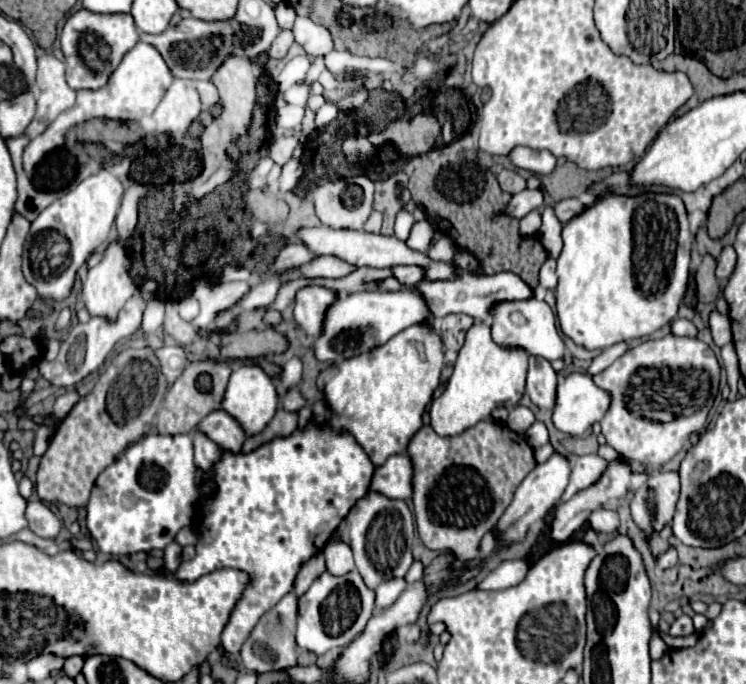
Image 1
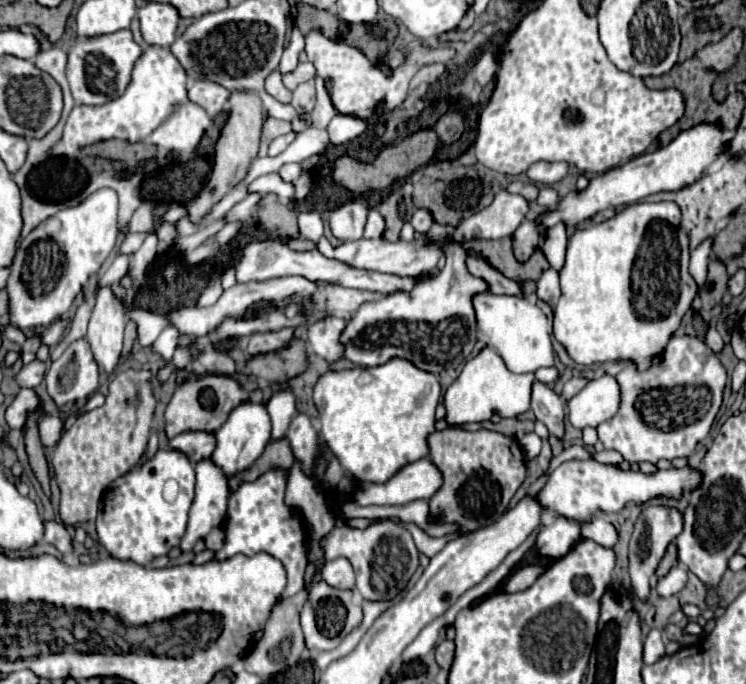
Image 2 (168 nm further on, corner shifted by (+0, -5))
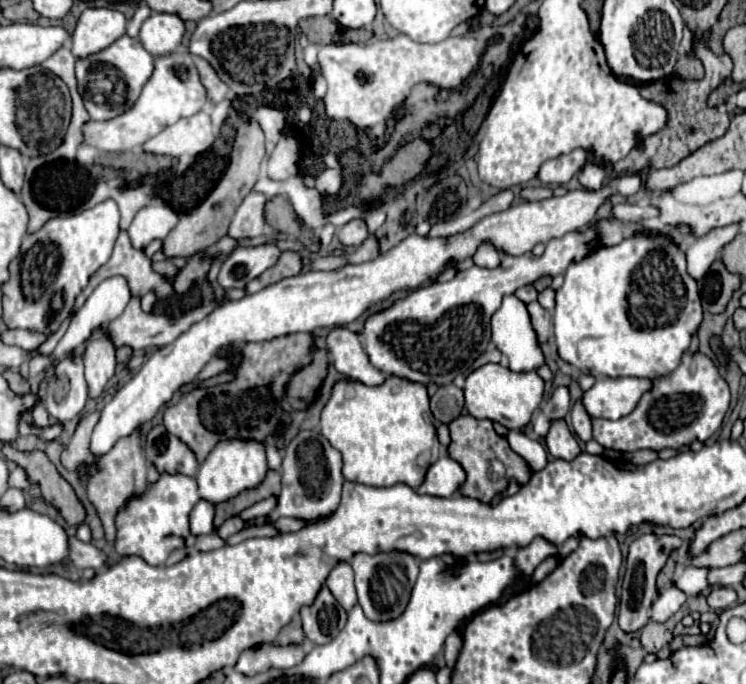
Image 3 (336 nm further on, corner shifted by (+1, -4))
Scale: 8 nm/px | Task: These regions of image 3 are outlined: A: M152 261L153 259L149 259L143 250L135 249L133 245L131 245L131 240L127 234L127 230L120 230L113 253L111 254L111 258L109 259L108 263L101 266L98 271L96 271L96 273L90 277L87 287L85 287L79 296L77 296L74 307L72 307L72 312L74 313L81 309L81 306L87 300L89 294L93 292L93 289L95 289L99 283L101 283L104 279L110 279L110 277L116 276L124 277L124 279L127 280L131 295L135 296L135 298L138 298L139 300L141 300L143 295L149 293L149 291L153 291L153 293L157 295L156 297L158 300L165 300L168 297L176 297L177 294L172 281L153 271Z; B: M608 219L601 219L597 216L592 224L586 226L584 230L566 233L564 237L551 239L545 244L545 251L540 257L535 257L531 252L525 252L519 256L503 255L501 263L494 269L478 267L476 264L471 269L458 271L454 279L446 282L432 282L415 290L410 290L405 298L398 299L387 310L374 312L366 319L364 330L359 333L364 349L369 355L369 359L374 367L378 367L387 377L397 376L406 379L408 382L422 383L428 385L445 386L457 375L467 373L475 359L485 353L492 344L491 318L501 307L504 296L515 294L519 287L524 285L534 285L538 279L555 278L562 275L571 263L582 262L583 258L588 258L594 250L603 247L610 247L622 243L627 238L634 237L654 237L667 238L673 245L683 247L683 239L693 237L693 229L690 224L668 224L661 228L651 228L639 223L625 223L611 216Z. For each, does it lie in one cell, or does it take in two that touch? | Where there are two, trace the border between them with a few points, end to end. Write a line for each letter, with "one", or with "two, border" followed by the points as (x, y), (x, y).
A: one
B: one

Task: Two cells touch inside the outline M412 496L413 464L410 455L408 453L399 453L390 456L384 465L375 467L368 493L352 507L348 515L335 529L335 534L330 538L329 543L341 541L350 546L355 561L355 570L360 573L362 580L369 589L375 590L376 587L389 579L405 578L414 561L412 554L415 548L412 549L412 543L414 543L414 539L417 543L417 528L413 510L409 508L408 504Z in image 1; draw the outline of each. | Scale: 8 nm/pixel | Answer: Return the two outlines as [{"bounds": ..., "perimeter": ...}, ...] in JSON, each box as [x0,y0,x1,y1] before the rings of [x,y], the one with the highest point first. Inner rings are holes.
[{"bounds":[369,453,413,502],"perimeter":[[[408,453],[390,456],[384,465],[375,467],[369,487],[388,499],[410,502],[413,496],[413,464]]]},{"bounds":[329,490,417,590],"perimeter":[[[368,490],[363,499],[352,507],[344,520],[335,529],[335,534],[329,543],[341,541],[352,549],[355,561],[355,570],[366,587],[375,590],[384,581],[394,578],[405,578],[412,565],[412,543],[417,543],[417,528],[412,508],[408,502],[401,499],[388,499],[377,491]]]}]

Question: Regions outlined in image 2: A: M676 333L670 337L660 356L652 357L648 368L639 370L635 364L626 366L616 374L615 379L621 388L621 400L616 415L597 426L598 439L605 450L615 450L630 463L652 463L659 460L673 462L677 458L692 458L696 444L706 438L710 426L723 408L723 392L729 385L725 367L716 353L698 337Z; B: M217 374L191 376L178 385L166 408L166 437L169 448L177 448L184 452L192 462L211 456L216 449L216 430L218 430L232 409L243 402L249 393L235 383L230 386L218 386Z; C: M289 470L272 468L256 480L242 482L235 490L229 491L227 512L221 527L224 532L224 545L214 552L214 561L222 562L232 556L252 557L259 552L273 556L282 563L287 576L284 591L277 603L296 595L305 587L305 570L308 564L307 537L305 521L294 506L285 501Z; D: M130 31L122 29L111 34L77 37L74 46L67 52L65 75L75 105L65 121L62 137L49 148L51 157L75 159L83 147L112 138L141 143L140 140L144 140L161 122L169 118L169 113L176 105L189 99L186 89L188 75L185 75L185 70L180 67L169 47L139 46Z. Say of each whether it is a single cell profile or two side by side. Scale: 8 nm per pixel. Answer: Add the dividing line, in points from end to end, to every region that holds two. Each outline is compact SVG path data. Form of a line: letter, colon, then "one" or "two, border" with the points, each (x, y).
A: one
B: two, border (215, 432), (204, 429), (184, 431), (178, 433), (167, 442)
C: one
D: two, border (143, 47), (133, 64), (127, 86), (123, 92), (105, 103), (75, 105)

